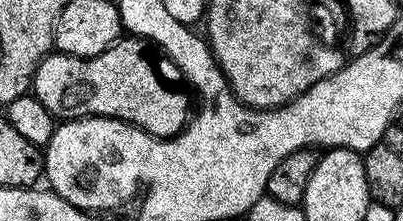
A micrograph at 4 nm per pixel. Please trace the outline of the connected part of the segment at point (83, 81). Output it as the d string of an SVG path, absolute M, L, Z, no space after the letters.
M133 35L123 36L95 57L73 57L54 51L38 64L32 96L40 99L40 103L44 103L56 119L91 115L117 117L153 137L175 137L186 128L191 109L185 95L166 82L158 66L158 57L160 53L157 48L144 38Z

